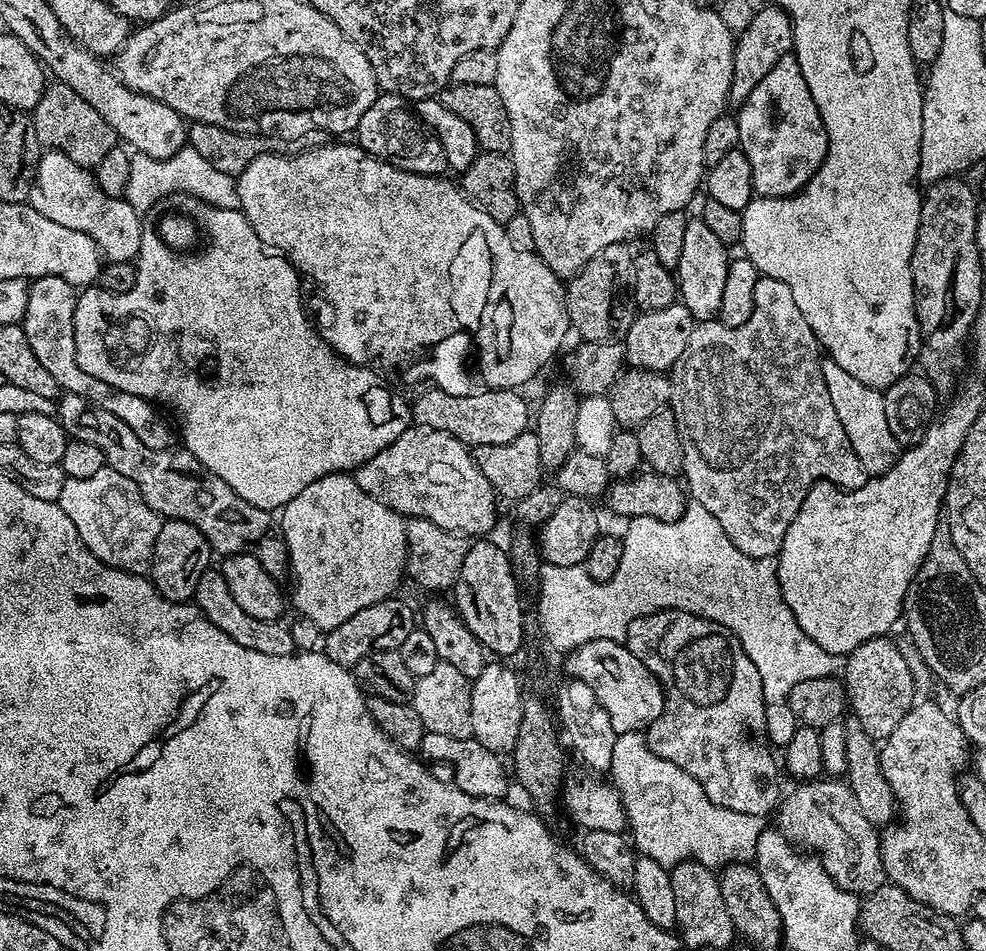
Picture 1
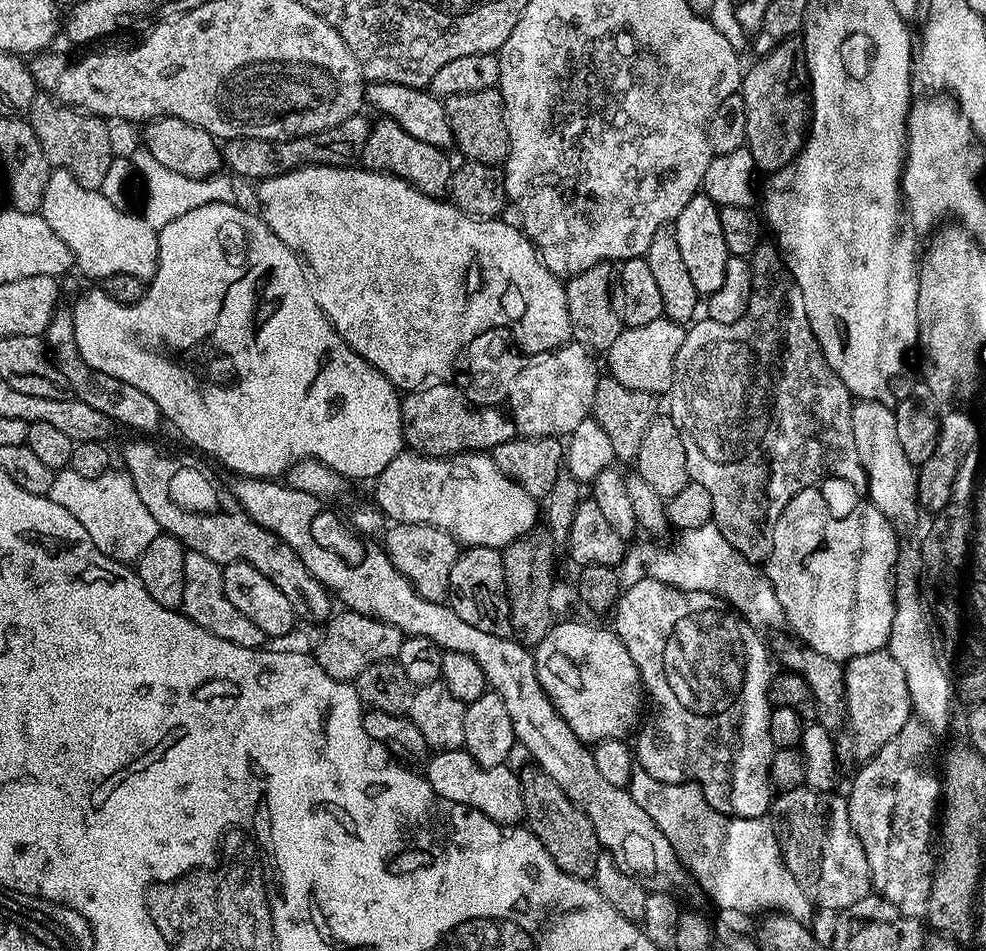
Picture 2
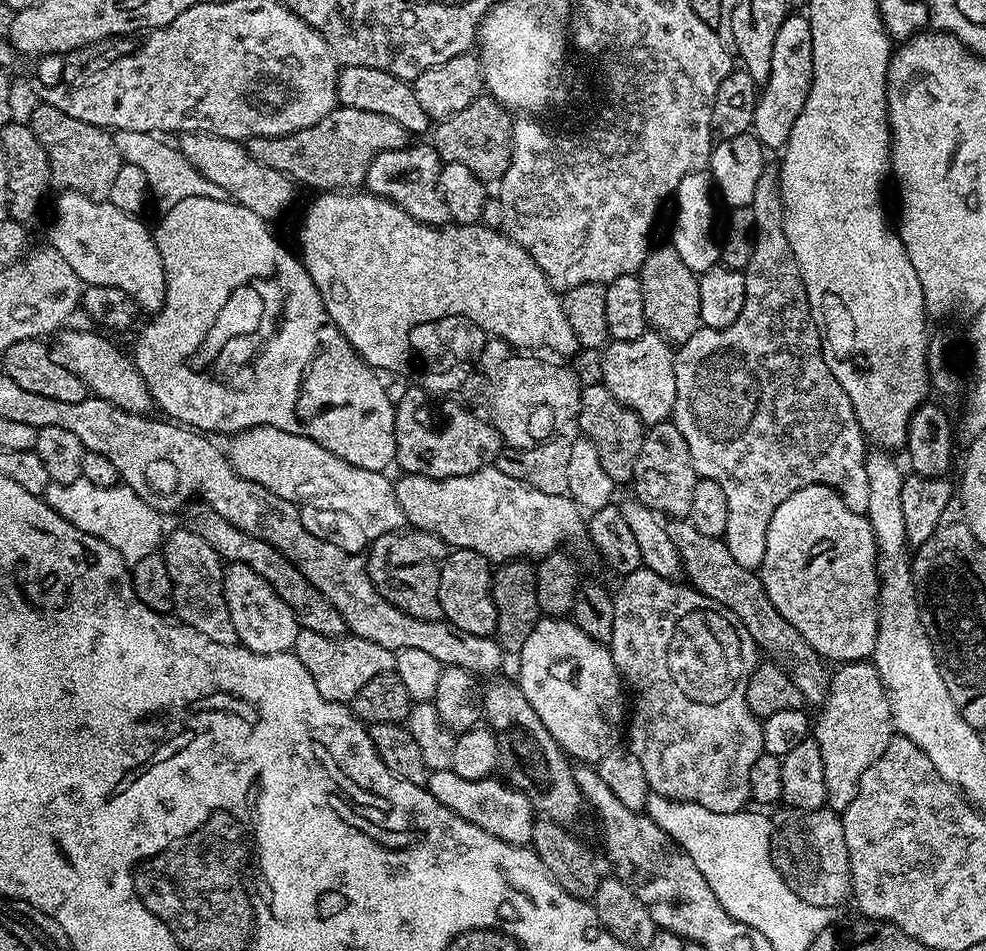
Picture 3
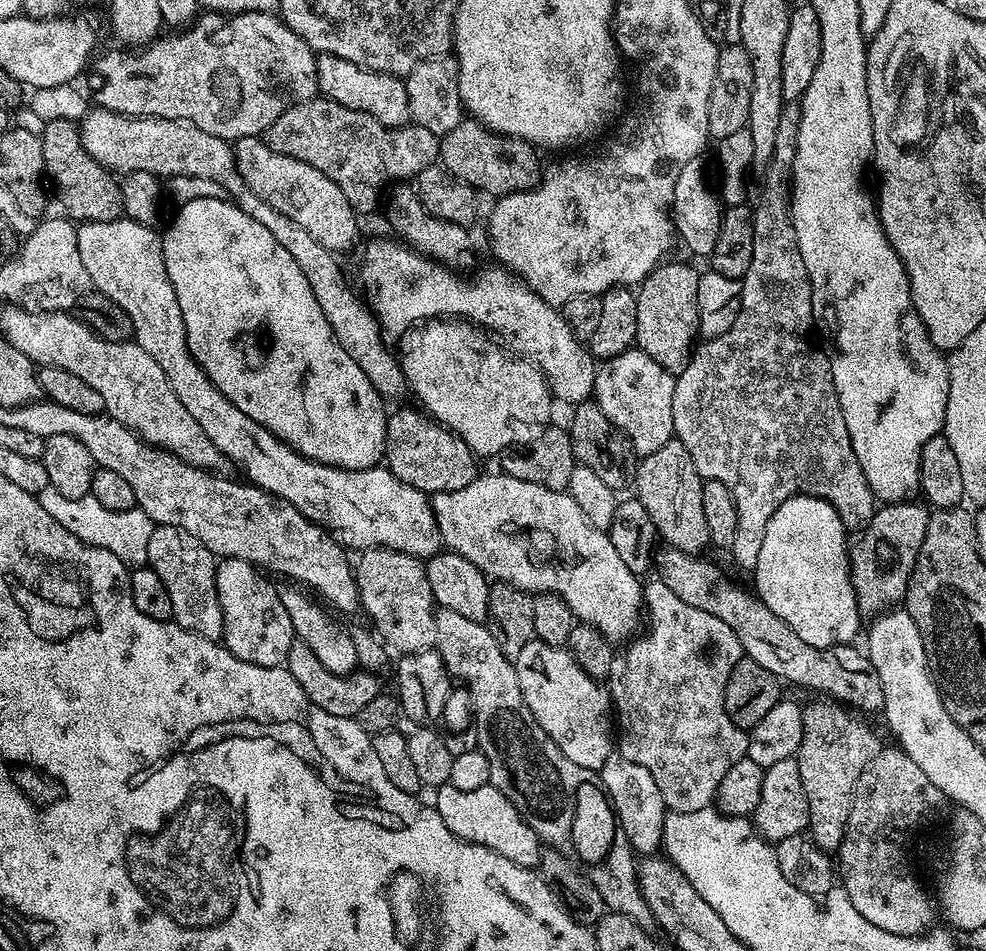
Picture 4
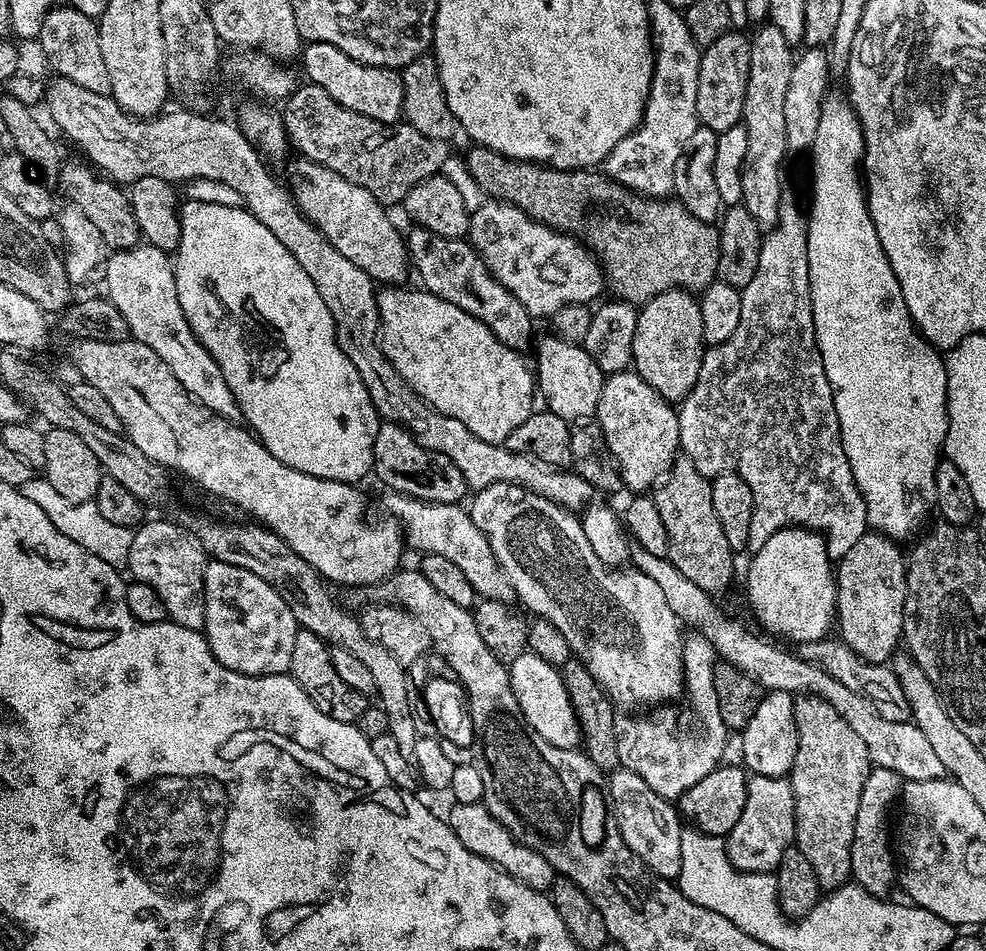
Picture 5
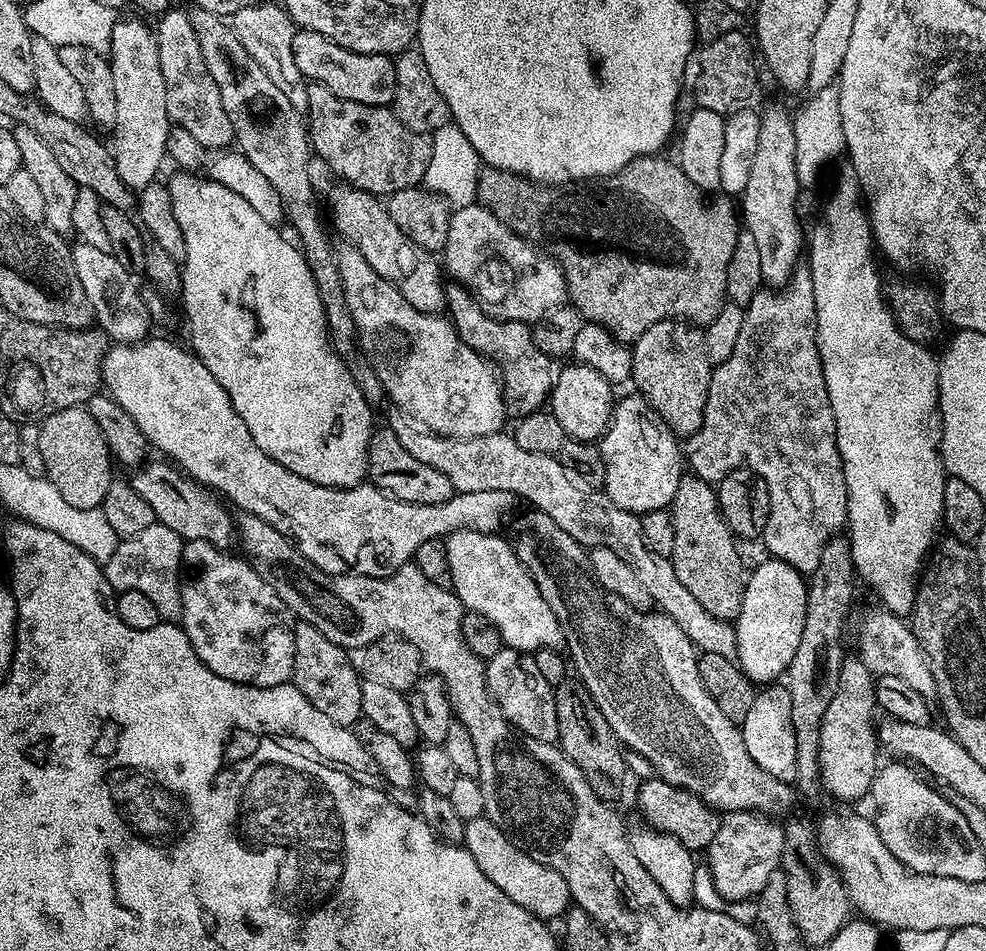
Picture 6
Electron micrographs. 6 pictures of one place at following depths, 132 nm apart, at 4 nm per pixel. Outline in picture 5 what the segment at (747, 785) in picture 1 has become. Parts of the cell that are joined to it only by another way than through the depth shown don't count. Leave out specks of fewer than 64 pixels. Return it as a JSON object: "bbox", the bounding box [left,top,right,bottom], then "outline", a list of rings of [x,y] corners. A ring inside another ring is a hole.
{"bbox":[614,634,730,801],"outline":[[[699,634],[684,636],[684,690],[686,701],[700,719],[700,729],[688,728],[672,706],[660,706],[643,714],[620,714],[614,722],[620,767],[638,774],[661,798],[679,801],[690,786],[702,782],[706,774],[721,767],[730,730],[718,714],[718,694],[714,691],[714,666],[718,657],[712,643]]]}

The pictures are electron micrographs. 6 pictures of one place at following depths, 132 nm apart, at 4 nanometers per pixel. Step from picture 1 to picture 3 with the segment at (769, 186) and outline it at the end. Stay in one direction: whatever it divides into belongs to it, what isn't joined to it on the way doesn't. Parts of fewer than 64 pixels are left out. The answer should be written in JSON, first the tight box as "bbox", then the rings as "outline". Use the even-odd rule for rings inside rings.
{"bbox":[751,14,814,149],"outline":[[[789,14],[782,26],[778,26],[778,35],[774,37],[774,54],[770,58],[770,78],[768,83],[759,89],[756,98],[756,109],[752,119],[751,131],[764,145],[765,149],[783,149],[790,138],[790,130],[794,130],[794,122],[798,122],[798,114],[802,114],[802,106],[806,106],[806,98],[810,94],[812,75],[814,74],[814,38],[810,38],[810,22],[807,15]]]}

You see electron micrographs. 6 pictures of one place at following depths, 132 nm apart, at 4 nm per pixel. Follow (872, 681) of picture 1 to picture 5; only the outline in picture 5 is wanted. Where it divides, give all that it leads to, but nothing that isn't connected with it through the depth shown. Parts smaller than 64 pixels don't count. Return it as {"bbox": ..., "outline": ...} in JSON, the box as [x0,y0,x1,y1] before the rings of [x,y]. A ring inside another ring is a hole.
{"bbox":[790,694,873,890],"outline":[[[800,694],[795,697],[794,722],[798,726],[798,754],[794,754],[794,766],[790,773],[794,790],[794,814],[796,815],[796,838],[794,846],[814,868],[821,889],[835,890],[849,883],[852,867],[850,866],[850,846],[854,842],[854,818],[858,814],[858,801],[862,798],[862,786],[872,773],[873,763],[866,750],[866,742],[850,730],[850,725],[830,702],[821,696]]]}

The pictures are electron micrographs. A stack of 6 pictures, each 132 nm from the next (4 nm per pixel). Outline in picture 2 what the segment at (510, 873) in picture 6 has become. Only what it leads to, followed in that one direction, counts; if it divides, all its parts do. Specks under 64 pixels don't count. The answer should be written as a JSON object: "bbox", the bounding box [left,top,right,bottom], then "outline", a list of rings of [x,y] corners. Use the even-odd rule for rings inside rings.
{"bbox":[426,748,524,826],"outline":[[[455,748],[435,753],[427,761],[427,768],[426,779],[442,798],[455,804],[470,806],[502,826],[516,826],[524,820],[520,777],[515,771],[511,772],[508,764],[484,768],[476,764],[472,755],[465,752],[463,748]]]}

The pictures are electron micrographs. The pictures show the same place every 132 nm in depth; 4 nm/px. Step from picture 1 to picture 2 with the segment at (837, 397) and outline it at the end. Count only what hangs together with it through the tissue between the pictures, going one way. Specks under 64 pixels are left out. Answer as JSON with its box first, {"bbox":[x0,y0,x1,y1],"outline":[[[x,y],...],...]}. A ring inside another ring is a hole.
{"bbox":[850,400,954,734],"outline":[[[856,400],[852,405],[852,413],[850,414],[850,426],[854,430],[854,446],[858,450],[858,462],[862,462],[862,470],[866,470],[866,478],[868,479],[868,491],[866,493],[867,499],[877,508],[882,510],[882,514],[892,524],[892,528],[895,530],[897,537],[904,538],[900,540],[900,549],[898,550],[898,558],[896,559],[896,570],[894,573],[894,591],[896,593],[896,605],[894,606],[894,622],[892,623],[892,629],[890,630],[890,638],[886,645],[886,650],[894,658],[894,662],[898,662],[898,666],[902,666],[903,673],[906,674],[906,690],[910,690],[910,702],[912,703],[913,713],[923,723],[927,724],[933,732],[937,734],[943,734],[948,727],[952,724],[952,702],[954,703],[954,691],[952,680],[946,674],[946,670],[942,670],[942,666],[938,666],[938,654],[934,650],[934,642],[932,641],[932,630],[930,627],[930,621],[927,611],[924,606],[923,600],[920,599],[920,577],[919,573],[922,570],[922,554],[920,553],[920,540],[914,538],[914,540],[906,540],[904,536],[912,536],[916,532],[916,527],[920,524],[920,515],[922,515],[922,509],[916,499],[916,473],[918,471],[917,465],[910,462],[910,458],[906,458],[906,453],[902,451],[902,445],[898,443],[898,426],[896,425],[896,413],[889,405],[882,400]]]}

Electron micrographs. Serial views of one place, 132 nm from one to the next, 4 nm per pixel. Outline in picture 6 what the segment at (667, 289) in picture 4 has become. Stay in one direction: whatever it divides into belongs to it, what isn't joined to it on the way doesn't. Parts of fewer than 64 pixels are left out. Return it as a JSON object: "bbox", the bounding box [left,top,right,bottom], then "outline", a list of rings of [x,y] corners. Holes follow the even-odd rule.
{"bbox":[631,320,713,438],"outline":[[[687,320],[654,322],[631,345],[632,378],[635,391],[658,410],[662,422],[678,438],[693,436],[702,426],[713,364],[706,358],[704,333]]]}

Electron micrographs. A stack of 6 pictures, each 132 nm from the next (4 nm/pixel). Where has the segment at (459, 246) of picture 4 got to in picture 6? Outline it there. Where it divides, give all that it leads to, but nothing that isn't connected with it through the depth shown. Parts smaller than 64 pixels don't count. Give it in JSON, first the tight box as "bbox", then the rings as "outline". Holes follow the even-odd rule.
{"bbox":[444,283,554,418],"outline":[[[445,283],[444,293],[446,294],[447,315],[462,342],[472,347],[480,356],[498,365],[498,377],[501,394],[504,397],[505,413],[509,417],[519,418],[541,411],[549,403],[552,395],[552,381],[554,379],[552,364],[554,364],[554,360],[553,357],[542,354],[542,350],[538,350],[538,346],[532,337],[531,327],[522,322],[495,320],[493,316],[488,316],[486,310],[482,310],[482,306],[476,301],[476,297],[462,284]]]}

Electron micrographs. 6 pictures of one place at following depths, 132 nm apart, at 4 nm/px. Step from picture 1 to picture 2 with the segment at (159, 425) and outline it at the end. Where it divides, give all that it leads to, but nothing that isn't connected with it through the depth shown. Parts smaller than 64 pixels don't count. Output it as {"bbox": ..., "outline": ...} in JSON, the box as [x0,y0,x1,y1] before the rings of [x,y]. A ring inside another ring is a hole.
{"bbox":[46,307,162,434],"outline":[[[57,307],[46,333],[46,347],[58,370],[62,370],[62,374],[67,378],[69,389],[74,393],[75,399],[86,402],[86,406],[94,406],[94,410],[106,414],[109,420],[119,427],[121,424],[124,428],[133,428],[136,431],[133,433],[136,434],[148,434],[144,432],[152,432],[162,424],[160,407],[158,402],[154,402],[154,398],[142,394],[142,390],[137,390],[136,387],[118,378],[101,376],[100,373],[93,372],[90,366],[86,366],[86,362],[82,362],[82,354],[78,354],[78,342],[74,342],[71,307]]]}

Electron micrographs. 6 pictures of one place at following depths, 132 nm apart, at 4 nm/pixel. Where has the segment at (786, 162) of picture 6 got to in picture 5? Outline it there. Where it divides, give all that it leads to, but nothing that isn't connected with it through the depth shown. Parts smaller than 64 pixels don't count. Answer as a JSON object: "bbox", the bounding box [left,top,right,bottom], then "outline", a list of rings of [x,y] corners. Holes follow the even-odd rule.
{"bbox":[742,22,796,230],"outline":[[[765,22],[755,29],[756,33],[751,33],[750,39],[752,45],[750,46],[750,78],[746,82],[746,102],[744,103],[744,118],[743,126],[746,130],[746,158],[744,159],[744,165],[742,166],[742,194],[743,206],[746,210],[750,210],[751,216],[754,218],[754,222],[758,222],[758,226],[761,230],[771,230],[780,219],[778,218],[778,206],[780,205],[780,185],[782,183],[782,165],[785,163],[788,155],[788,147],[786,146],[786,90],[790,83],[790,74],[794,70],[794,62],[796,56],[794,55],[793,45],[789,44],[787,38],[783,37],[782,32],[778,30],[778,26],[774,26],[771,22]]]}

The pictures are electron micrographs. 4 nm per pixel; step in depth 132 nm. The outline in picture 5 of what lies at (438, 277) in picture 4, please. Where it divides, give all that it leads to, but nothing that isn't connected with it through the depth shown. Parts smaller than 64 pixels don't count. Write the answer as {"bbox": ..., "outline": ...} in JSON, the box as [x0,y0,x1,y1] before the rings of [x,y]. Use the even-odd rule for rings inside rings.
{"bbox":[534,334,606,422],"outline":[[[547,334],[535,341],[536,364],[534,362],[535,383],[539,395],[544,395],[547,411],[558,414],[558,418],[569,422],[584,422],[595,417],[598,398],[602,394],[602,386],[606,374],[586,354],[583,346],[571,344],[555,334]]]}

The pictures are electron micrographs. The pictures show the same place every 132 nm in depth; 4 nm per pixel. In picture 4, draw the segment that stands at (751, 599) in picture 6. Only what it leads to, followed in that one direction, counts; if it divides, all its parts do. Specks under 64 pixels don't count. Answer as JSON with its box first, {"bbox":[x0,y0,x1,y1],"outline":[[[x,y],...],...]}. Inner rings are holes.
{"bbox":[755,496,862,648],"outline":[[[792,496],[774,510],[770,522],[766,522],[766,534],[762,538],[762,550],[758,550],[755,595],[767,608],[774,610],[802,642],[815,648],[835,644],[852,644],[860,632],[862,613],[852,585],[852,561],[850,559],[849,529],[844,527],[840,511],[830,502],[817,496]]]}

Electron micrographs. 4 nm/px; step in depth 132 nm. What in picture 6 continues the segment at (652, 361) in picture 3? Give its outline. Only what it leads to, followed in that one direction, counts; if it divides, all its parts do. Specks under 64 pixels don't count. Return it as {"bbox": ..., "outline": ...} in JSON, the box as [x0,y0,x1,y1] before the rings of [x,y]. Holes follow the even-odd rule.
{"bbox":[598,394,686,514],"outline":[[[631,394],[615,401],[612,421],[598,441],[606,478],[603,493],[627,512],[643,514],[668,508],[686,472],[681,441],[662,422],[658,410],[644,396]]]}

